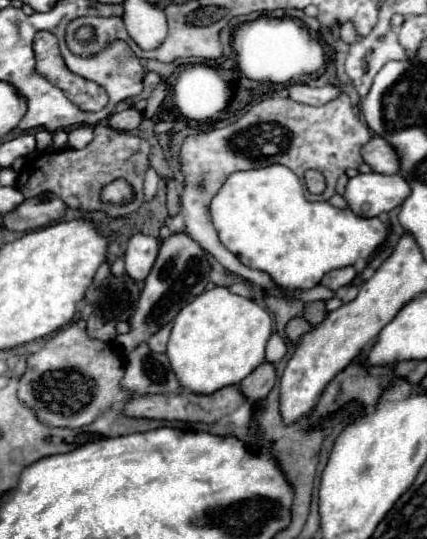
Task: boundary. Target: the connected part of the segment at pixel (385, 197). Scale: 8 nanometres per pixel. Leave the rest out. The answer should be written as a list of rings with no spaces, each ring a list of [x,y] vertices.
[[[370,171],[370,173],[360,173],[348,181],[344,199],[348,201],[350,209],[356,215],[376,217],[384,211],[400,207],[408,195],[410,195],[410,185],[400,173],[382,175]]]

